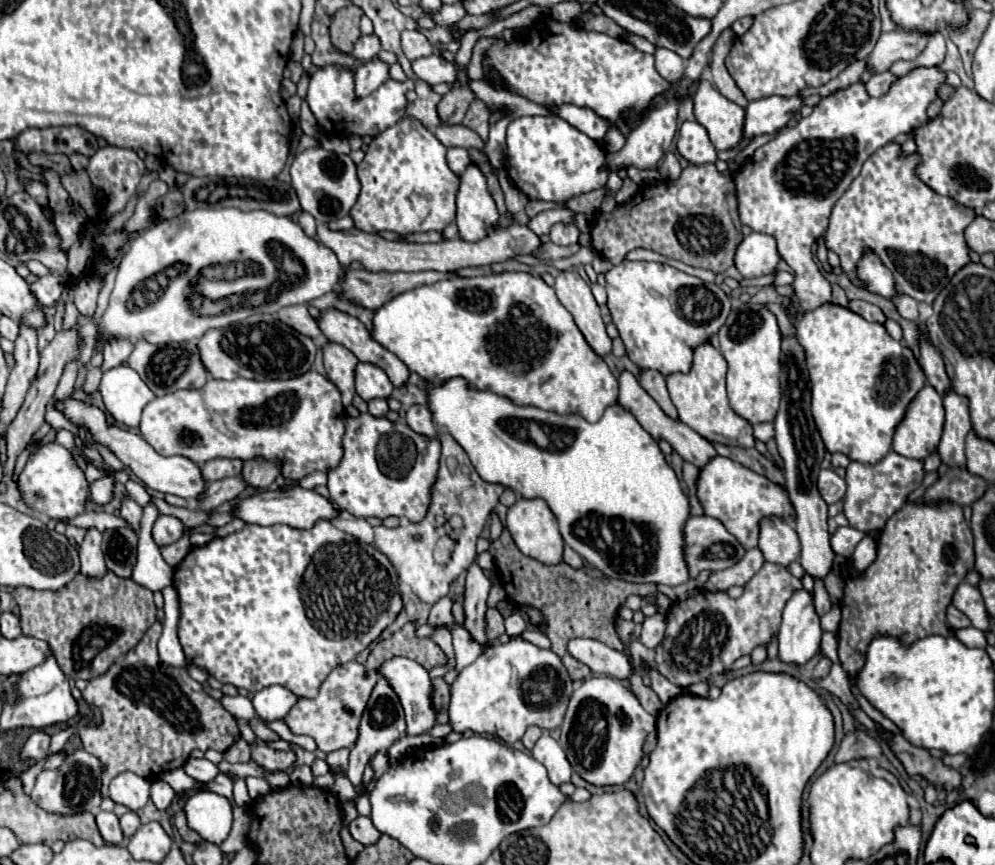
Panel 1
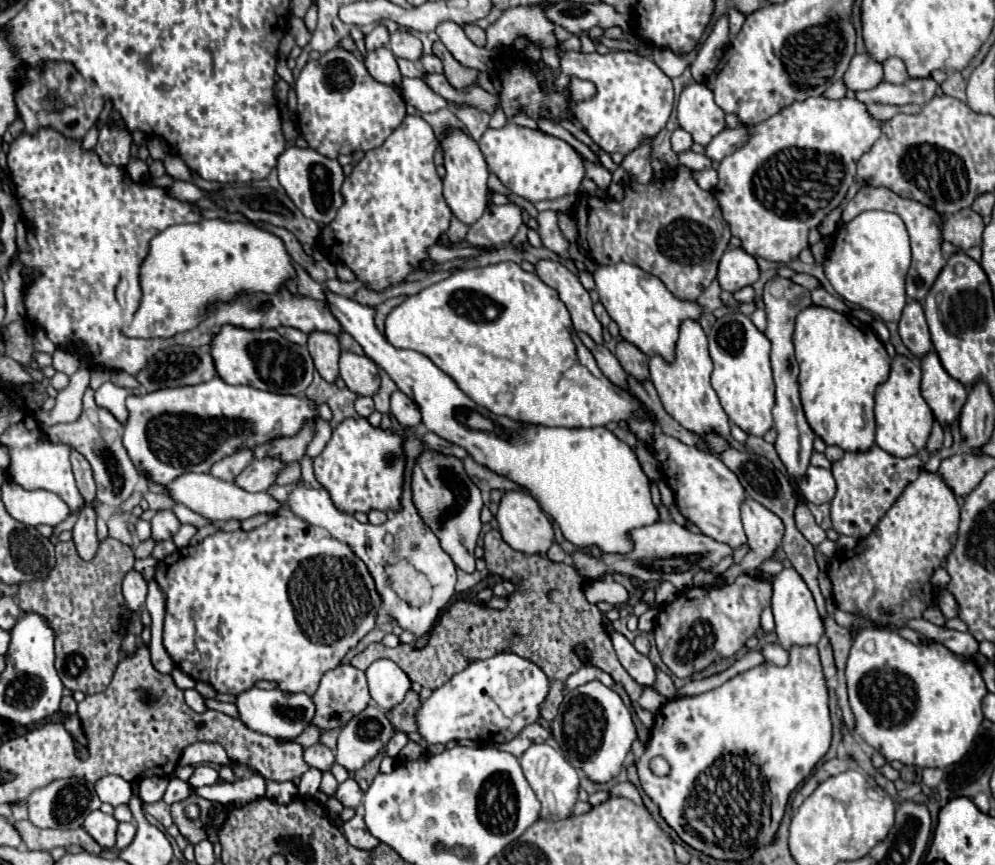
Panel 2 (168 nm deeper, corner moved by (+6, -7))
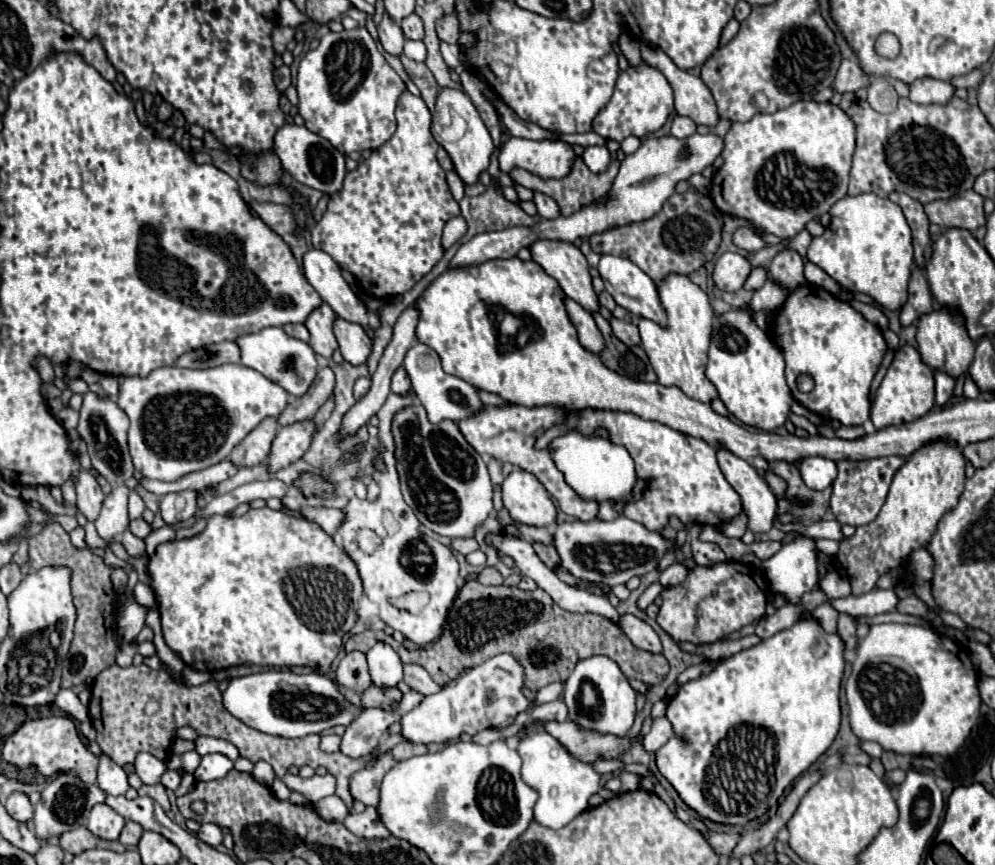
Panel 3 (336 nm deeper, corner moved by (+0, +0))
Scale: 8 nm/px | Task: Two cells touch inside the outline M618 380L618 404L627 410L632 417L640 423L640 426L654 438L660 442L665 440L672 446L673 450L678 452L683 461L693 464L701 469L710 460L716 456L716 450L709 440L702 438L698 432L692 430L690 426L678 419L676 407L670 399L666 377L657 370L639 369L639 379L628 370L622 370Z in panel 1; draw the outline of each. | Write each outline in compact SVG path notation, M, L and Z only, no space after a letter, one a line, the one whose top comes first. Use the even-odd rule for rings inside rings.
M639 369L639 383L654 398L665 414L678 419L676 407L669 396L666 377L661 372L652 369Z
M622 370L618 380L618 404L627 410L632 417L640 423L640 426L654 438L660 442L660 440L665 440L672 446L673 450L678 452L679 456L683 461L693 464L697 468L701 469L710 460L716 456L716 450L713 448L713 444L709 440L702 438L698 432L692 430L690 426L681 422L680 419L672 418L668 414L664 413L664 410L658 406L654 398L640 386L639 379L634 377L634 374L628 370Z

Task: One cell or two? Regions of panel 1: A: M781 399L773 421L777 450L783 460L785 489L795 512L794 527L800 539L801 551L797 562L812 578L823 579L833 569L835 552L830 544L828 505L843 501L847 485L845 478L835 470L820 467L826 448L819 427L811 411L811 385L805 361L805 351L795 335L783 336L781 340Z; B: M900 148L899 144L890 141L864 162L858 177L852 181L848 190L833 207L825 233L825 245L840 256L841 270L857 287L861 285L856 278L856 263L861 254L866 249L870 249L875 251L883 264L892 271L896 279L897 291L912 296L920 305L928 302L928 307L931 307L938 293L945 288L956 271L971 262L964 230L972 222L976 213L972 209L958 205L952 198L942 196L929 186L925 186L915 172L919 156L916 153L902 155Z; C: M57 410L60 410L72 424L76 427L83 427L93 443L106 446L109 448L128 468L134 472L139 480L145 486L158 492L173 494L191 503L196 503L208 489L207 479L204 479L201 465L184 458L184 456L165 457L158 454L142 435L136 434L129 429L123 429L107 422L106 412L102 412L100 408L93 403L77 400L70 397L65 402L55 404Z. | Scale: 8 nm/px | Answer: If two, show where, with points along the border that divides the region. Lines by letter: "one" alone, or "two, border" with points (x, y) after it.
A: two, border (821, 469), (818, 472), (816, 486), (819, 495), (827, 505)
B: one
C: one

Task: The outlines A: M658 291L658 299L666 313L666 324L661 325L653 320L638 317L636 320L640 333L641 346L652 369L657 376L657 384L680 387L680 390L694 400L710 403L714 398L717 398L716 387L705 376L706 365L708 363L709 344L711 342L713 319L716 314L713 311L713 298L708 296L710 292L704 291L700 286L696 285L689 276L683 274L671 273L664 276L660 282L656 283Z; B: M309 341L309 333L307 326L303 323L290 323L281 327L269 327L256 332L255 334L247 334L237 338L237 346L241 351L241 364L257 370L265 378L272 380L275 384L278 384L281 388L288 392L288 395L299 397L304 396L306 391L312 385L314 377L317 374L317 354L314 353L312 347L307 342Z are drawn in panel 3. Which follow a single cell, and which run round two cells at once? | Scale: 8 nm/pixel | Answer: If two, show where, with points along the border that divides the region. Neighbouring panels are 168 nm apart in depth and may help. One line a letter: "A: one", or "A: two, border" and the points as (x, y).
A: one
B: two, border (281, 326), (286, 333), (306, 343)

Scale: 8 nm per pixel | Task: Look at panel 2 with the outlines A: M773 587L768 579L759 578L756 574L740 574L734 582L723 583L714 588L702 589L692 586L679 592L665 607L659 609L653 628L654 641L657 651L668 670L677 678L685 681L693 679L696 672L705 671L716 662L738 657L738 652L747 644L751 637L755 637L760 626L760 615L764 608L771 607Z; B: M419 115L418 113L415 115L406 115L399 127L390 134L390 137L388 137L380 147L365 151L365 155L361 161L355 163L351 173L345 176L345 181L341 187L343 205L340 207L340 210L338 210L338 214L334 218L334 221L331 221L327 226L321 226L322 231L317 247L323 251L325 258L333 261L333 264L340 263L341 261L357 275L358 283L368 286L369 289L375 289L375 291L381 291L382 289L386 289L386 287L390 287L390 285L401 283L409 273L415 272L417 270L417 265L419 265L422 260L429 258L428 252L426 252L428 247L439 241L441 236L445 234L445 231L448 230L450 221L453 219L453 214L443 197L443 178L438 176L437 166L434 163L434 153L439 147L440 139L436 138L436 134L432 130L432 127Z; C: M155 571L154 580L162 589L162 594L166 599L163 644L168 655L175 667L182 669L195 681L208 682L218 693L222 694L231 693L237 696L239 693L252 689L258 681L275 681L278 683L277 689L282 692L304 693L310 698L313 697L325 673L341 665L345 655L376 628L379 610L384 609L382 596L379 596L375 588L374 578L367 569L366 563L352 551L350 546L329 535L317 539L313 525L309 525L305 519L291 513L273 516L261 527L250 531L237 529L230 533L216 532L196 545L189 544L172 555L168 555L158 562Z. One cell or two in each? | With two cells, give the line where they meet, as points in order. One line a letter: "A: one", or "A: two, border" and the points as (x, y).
A: one
B: one
C: one

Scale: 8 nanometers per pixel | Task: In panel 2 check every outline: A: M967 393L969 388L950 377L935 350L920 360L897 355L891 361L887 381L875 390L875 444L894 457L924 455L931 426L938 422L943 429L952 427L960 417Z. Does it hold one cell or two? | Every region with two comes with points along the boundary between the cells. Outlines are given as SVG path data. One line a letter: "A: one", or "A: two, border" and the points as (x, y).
A: two, border (920, 360), (921, 380), (919, 386), (921, 388), (921, 395), (935, 421)

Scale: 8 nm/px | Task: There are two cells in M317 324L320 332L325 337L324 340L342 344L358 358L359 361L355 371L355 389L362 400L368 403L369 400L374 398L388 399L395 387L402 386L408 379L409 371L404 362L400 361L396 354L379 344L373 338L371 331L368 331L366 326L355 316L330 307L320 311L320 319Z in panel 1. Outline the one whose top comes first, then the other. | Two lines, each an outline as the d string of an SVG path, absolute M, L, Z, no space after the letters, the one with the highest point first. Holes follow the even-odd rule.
M330 307L320 311L320 319L317 324L318 328L320 328L320 332L325 337L324 340L342 344L342 346L348 348L359 361L369 362L369 364L374 364L383 368L394 387L402 386L408 379L409 371L404 362L400 361L396 354L393 354L390 350L384 348L382 344L379 344L379 342L373 338L371 331L368 331L366 326L355 316Z
M358 361L355 371L356 393L367 403L374 398L388 399L395 389L386 371L369 362Z

